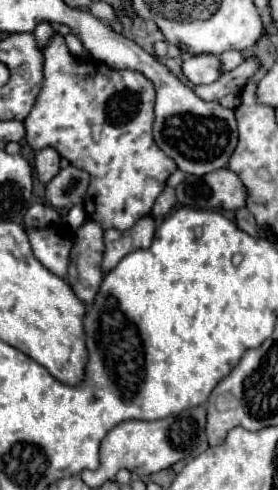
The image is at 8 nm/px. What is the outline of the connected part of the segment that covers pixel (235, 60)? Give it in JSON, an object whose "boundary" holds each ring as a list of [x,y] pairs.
{"boundary":[[[228,51],[228,53],[220,55],[218,59],[222,61],[222,63],[220,63],[222,71],[232,71],[236,65],[240,65],[240,61],[244,61],[242,53],[238,53],[238,51]]]}

